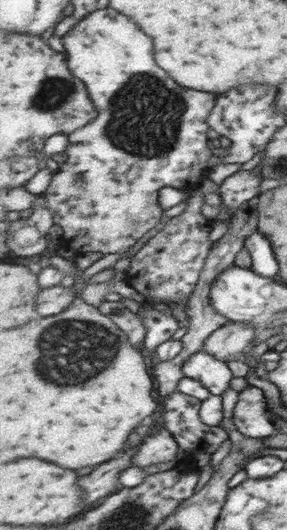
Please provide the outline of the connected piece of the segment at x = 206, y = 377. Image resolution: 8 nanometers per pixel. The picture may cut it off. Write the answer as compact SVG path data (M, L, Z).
M201 351L193 355L193 364L197 364L193 378L201 381L214 395L225 394L231 388L233 370L227 361L219 360L213 354Z

